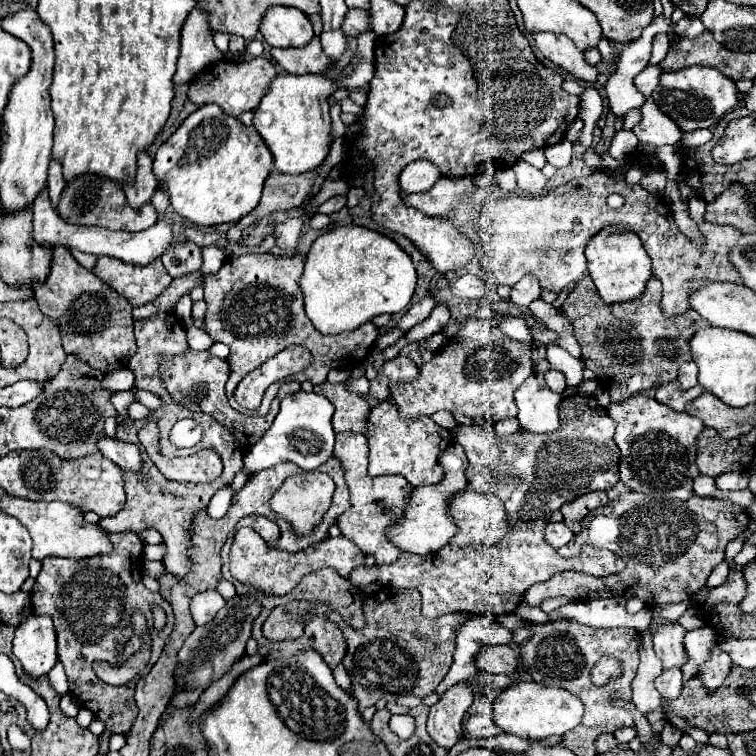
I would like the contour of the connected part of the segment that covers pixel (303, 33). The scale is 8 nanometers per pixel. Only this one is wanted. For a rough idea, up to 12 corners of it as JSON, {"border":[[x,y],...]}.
{"border":[[289,6],[265,12],[259,32],[273,48],[313,38],[309,18]]}

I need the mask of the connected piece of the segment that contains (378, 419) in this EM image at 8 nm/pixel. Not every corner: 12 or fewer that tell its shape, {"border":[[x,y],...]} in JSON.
{"border":[[371,406],[369,474],[439,484],[453,442],[431,418]]}

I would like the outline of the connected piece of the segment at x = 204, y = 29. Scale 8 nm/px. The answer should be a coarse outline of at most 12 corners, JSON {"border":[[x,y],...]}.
{"border":[[195,8],[181,30],[173,84],[189,84],[225,56]]}

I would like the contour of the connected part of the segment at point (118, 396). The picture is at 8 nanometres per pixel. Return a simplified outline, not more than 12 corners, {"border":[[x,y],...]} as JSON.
{"border":[[131,392],[111,394],[111,404],[131,424],[127,408],[135,402]]}

